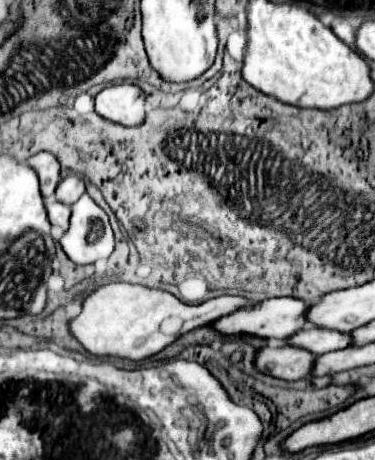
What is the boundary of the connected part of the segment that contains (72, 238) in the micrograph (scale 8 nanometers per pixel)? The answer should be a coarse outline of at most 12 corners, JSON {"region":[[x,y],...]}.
{"region":[[86,192],[60,246],[74,264],[114,250],[108,216]]}

